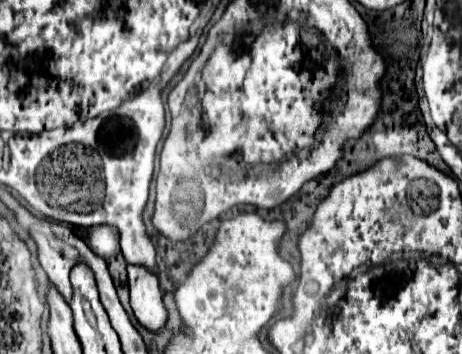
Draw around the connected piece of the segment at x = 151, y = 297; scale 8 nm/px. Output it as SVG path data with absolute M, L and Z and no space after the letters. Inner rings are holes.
M128 265L128 283L130 283L130 305L136 319L158 331L166 323L166 309L162 305L162 295L158 289L158 277L148 271L148 267Z

